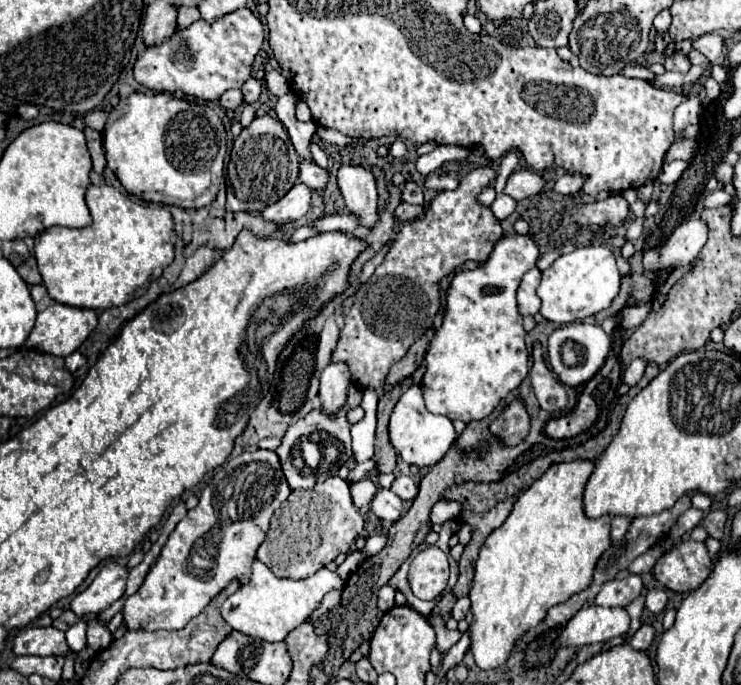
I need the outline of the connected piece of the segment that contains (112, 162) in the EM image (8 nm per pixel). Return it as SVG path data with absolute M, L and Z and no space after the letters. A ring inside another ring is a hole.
M167 91L131 93L111 109L103 129L103 149L107 167L113 169L121 185L147 203L177 205L183 209L199 209L215 199L213 185L223 177L223 159L227 151L227 135L219 115L197 101L179 99Z

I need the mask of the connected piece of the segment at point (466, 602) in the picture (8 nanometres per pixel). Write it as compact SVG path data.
M461 597L461 599L457 599L451 615L453 615L457 621L461 621L461 619L469 613L469 609L471 609L471 599L469 599L469 597Z

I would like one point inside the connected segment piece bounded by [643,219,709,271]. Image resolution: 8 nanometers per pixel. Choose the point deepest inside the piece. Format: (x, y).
(686, 241)

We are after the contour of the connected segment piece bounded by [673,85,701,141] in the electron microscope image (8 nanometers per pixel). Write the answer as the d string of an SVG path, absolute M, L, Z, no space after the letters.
M695 85L695 89L689 93L689 101L681 103L675 111L675 135L677 135L677 141L685 141L685 127L691 125L691 123L697 123L699 121L699 115L701 115L701 103L697 99L697 91L701 89L701 85Z

